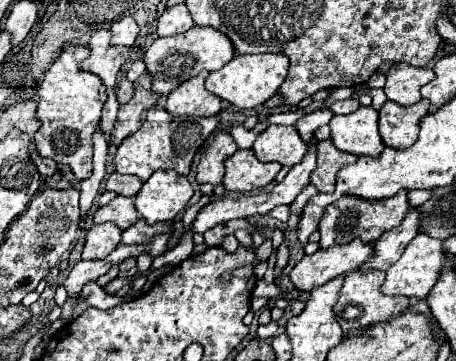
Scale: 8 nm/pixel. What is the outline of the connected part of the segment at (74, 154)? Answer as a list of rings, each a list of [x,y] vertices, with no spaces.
[[[83,45],[65,49],[49,67],[49,73],[45,73],[45,79],[37,89],[37,119],[41,121],[41,127],[33,135],[35,149],[41,157],[51,157],[57,163],[69,165],[75,181],[85,181],[93,173],[91,135],[101,121],[101,107],[105,103],[105,87],[99,83],[99,77],[79,69],[79,63],[87,59],[87,55],[89,49]]]

